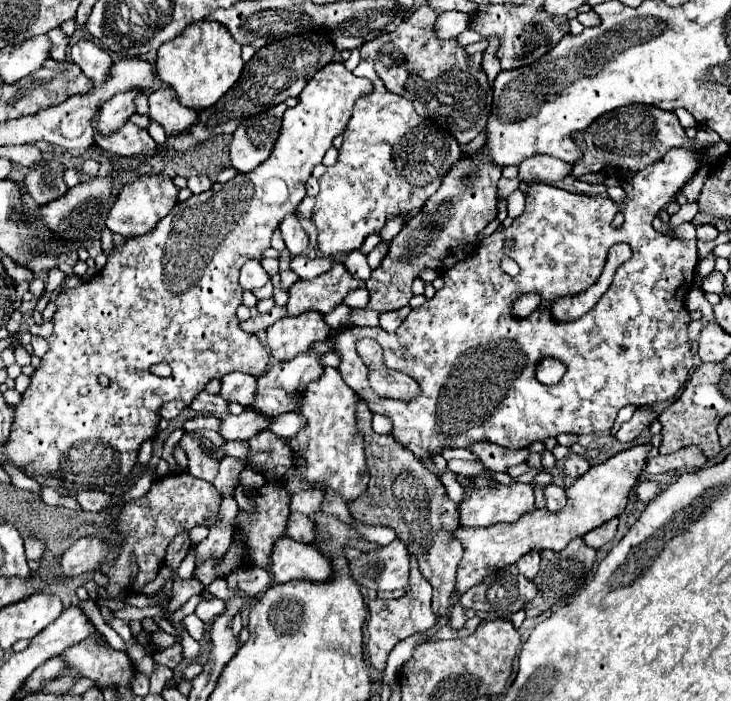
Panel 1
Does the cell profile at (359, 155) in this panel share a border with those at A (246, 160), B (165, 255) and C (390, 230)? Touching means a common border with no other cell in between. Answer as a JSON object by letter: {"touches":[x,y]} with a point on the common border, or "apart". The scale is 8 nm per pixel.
{"A":"apart","B":{"touches":[360,98]},"C":{"touches":[391,219]}}

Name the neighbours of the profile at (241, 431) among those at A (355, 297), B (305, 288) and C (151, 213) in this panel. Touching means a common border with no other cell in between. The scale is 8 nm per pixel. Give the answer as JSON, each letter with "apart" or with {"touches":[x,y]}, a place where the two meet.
{"A":"apart","B":"apart","C":"apart"}

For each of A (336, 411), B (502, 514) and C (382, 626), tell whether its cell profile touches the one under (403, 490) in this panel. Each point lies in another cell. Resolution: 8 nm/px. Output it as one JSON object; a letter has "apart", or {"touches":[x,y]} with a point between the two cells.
{"A":{"touches":[364,452]},"B":{"touches":[459,514]},"C":{"touches":[428,583]}}

